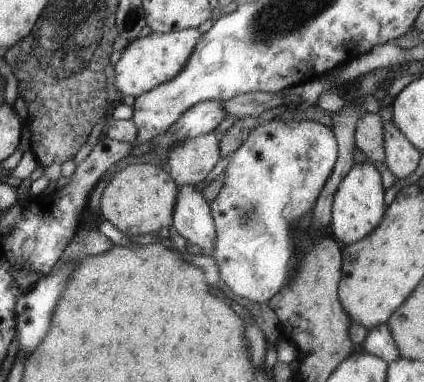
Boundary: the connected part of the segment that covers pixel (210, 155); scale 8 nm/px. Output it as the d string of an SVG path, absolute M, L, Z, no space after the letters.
M211 131L174 143L167 154L166 168L176 186L195 185L203 180L220 158L218 144Z

